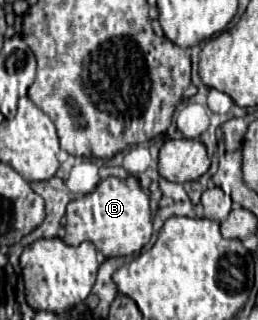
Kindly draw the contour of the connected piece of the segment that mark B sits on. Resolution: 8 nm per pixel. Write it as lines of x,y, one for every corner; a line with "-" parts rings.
133,175
125,180
107,177
95,187
93,193
67,205
65,231
67,233
63,241
67,245
81,245
83,241
91,241
105,257
135,255
149,243
153,235
149,197

